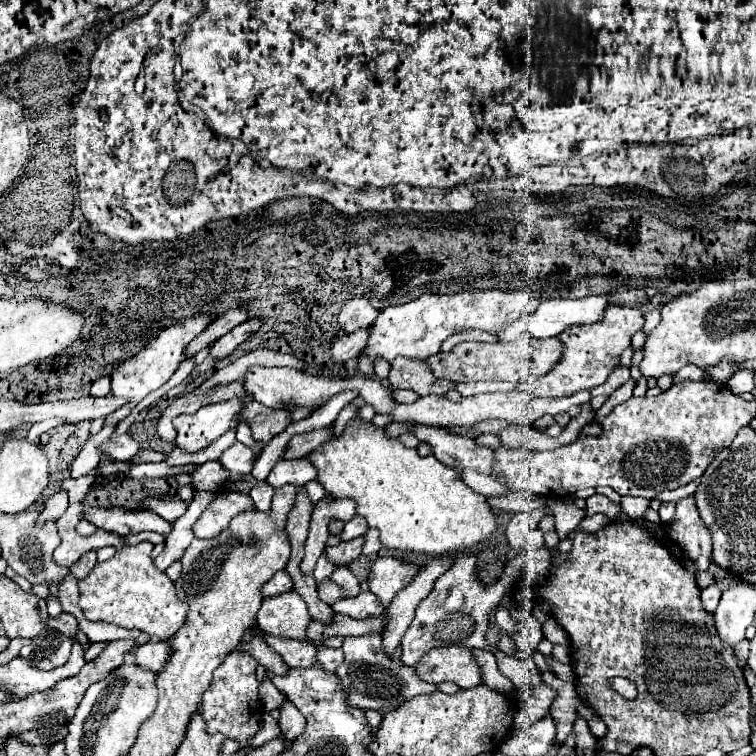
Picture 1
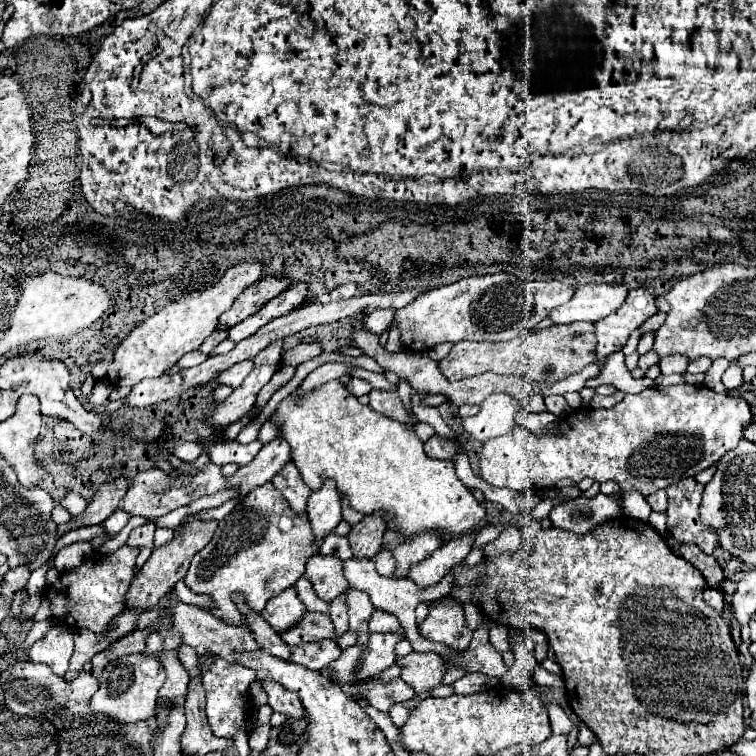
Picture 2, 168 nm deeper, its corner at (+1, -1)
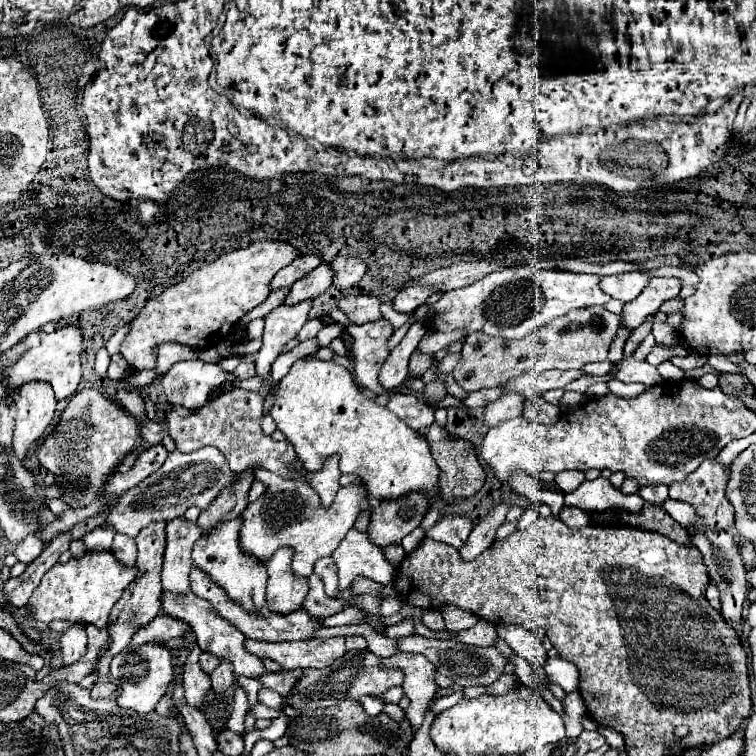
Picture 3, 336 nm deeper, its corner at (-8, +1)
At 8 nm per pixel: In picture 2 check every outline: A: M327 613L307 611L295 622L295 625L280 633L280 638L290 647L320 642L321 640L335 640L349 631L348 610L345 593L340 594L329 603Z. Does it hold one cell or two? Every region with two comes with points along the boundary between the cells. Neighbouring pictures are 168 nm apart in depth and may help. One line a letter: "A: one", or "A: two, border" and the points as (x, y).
A: two, border (327, 612), (333, 623), (335, 638)

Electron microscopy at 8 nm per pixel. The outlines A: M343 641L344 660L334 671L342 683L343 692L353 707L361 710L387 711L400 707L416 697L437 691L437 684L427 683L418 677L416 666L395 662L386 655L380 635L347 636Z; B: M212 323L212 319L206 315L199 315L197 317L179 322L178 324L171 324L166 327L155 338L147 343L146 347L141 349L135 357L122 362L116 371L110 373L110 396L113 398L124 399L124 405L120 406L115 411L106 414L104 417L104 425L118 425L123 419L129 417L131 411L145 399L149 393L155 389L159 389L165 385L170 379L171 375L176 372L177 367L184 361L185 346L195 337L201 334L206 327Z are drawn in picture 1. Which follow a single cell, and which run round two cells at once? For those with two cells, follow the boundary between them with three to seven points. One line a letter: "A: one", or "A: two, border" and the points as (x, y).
A: one
B: one

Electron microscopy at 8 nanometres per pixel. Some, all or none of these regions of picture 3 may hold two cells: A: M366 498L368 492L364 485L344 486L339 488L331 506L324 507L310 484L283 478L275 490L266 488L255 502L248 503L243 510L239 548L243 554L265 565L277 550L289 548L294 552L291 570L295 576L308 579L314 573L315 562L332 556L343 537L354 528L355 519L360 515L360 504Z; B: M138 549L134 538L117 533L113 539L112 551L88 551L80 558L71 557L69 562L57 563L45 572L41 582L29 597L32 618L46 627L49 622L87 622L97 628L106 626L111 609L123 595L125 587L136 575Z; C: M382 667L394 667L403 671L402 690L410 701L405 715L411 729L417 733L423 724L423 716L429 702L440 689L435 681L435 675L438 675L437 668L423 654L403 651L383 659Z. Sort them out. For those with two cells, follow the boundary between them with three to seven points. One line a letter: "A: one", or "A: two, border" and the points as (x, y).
A: one
B: two, border (112, 551), (120, 561), (126, 564), (135, 563)
C: one

